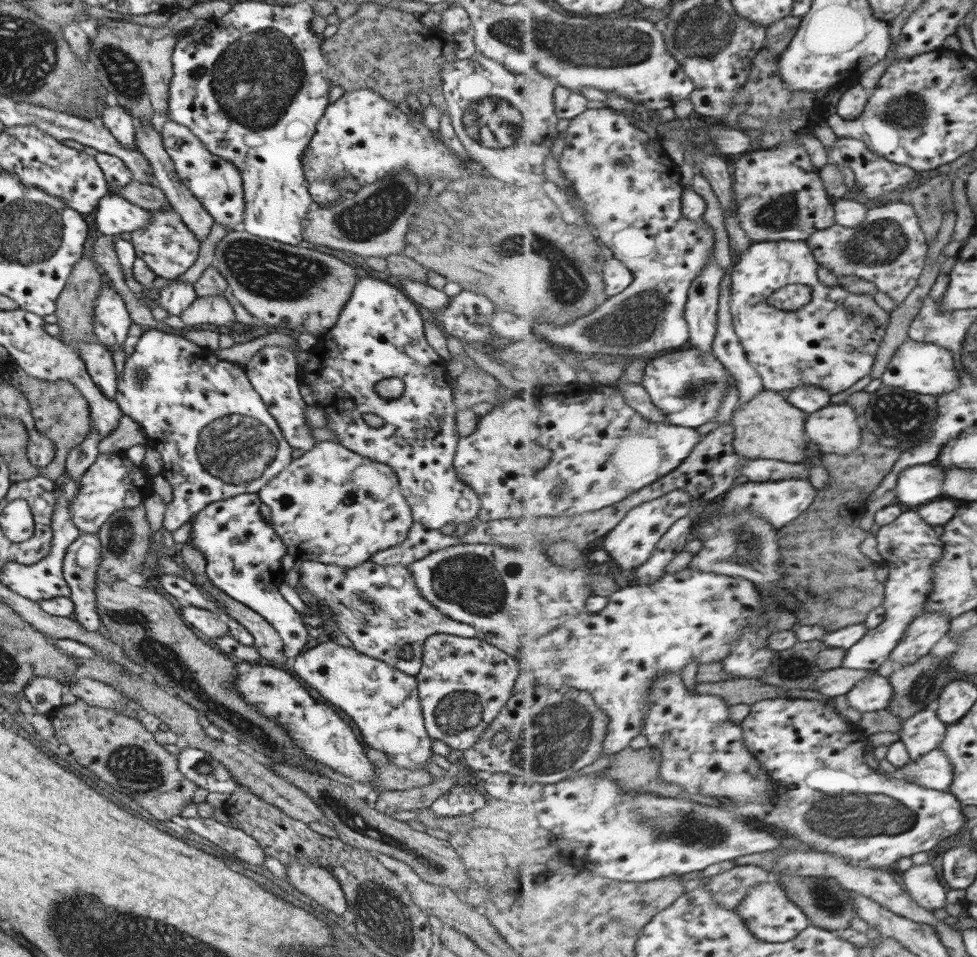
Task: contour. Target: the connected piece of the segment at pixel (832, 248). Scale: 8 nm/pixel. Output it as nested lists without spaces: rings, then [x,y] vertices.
[[[883,202],[868,209],[867,218],[855,228],[827,227],[811,235],[808,244],[819,264],[836,275],[853,274],[871,281],[892,300],[903,303],[919,286],[919,276],[929,252],[927,238],[919,228],[917,212],[909,202]]]

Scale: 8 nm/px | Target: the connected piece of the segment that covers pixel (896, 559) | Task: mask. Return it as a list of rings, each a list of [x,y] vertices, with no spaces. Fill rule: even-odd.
[[[907,511],[895,523],[881,527],[875,534],[878,552],[889,568],[886,583],[886,619],[869,632],[857,644],[847,649],[844,668],[877,671],[889,660],[891,651],[901,642],[906,628],[926,610],[928,594],[934,587],[932,568],[945,552],[941,536],[919,512]]]

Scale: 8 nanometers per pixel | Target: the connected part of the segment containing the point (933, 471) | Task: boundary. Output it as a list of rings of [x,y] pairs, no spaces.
[[[925,463],[900,472],[896,496],[906,505],[921,506],[945,498],[943,483],[946,474],[937,464]]]

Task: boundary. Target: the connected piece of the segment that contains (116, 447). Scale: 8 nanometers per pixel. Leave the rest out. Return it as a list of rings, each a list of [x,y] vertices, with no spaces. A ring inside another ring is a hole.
[[[121,416],[116,429],[109,436],[102,438],[97,444],[97,454],[111,454],[125,452],[135,445],[146,446],[144,430],[137,422],[133,422],[129,416]]]

